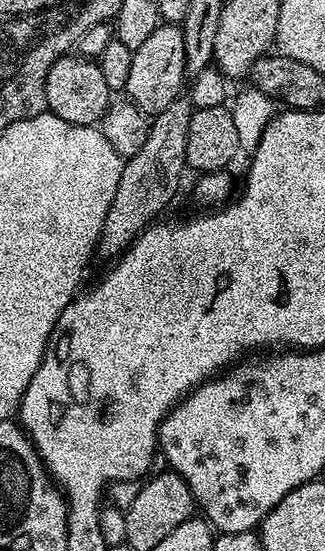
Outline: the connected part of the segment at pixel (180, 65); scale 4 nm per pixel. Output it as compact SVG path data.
M161 23L154 35L132 54L130 79L126 79L126 97L146 115L155 115L170 107L181 96L186 80L186 49L182 47L182 31L176 23Z

